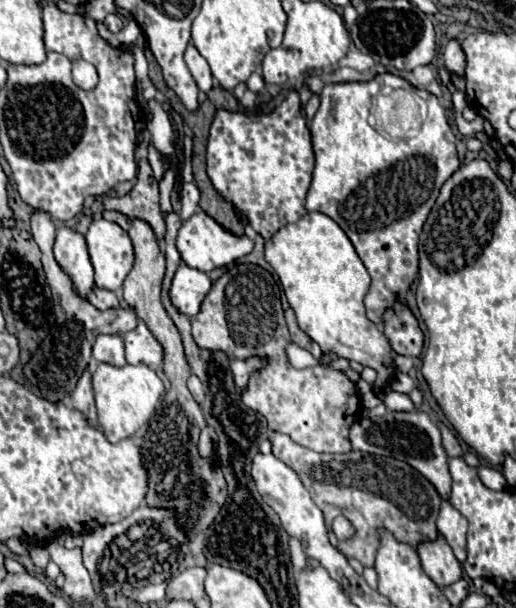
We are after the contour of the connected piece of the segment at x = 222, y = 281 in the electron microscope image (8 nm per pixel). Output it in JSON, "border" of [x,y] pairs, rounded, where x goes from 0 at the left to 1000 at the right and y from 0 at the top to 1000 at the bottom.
{"border":[[[455,434],[444,438],[440,447],[413,464],[413,474],[397,487],[390,510],[382,520],[370,523],[374,536],[374,556],[382,569],[405,572],[405,576],[432,576],[444,586],[455,589],[479,589],[479,586],[514,586],[514,605],[498,609],[483,622],[483,641],[467,648],[471,661],[506,678],[517,688],[517,697],[533,711],[560,714],[576,730],[603,737],[610,743],[680,743],[680,727],[676,727],[676,704],[680,697],[696,688],[700,674],[700,658],[688,628],[680,628],[669,612],[649,609],[641,595],[653,592],[645,579],[630,579],[618,592],[614,602],[607,605],[587,605],[572,609],[552,582],[556,566],[564,563],[552,523],[548,523],[548,507],[545,507],[545,474],[541,464],[506,438],[498,434]]]}

